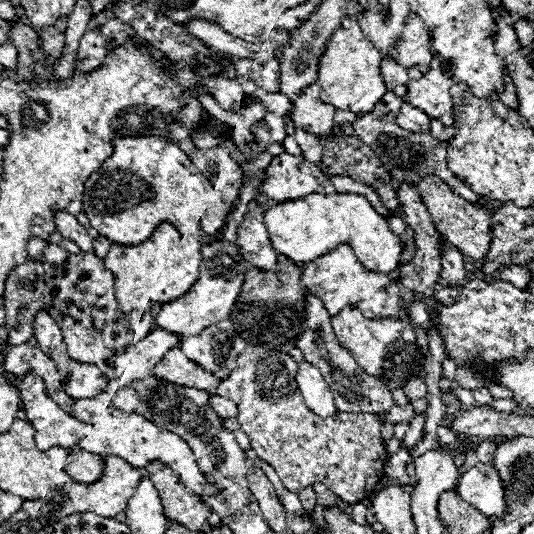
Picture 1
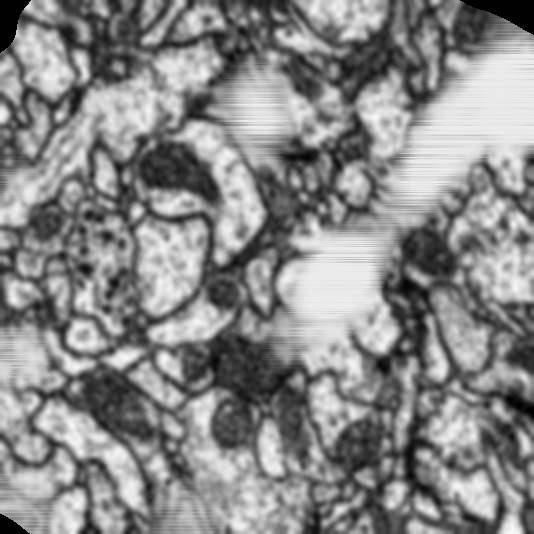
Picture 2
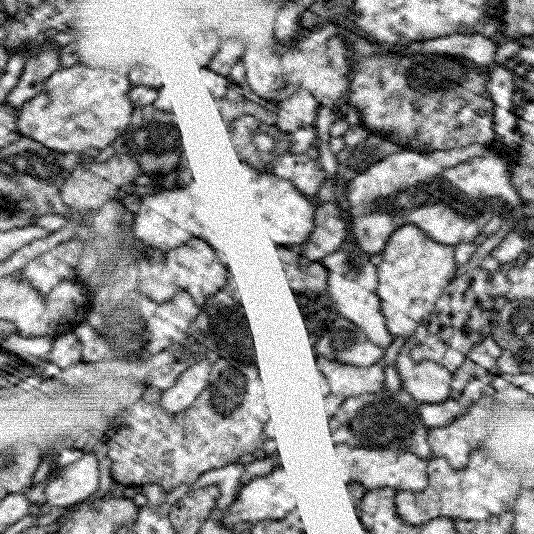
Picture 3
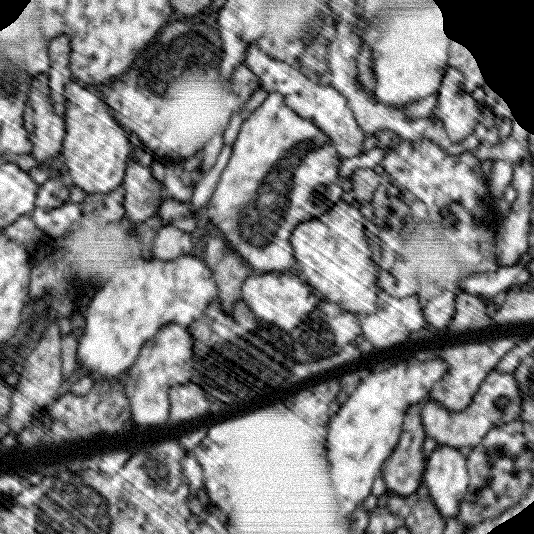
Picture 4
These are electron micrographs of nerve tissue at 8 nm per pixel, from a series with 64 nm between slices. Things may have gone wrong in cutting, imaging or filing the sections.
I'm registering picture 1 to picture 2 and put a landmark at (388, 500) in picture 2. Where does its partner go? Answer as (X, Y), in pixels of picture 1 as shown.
(447, 405)

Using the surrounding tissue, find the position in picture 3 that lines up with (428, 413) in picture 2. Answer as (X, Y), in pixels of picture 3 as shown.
(88, 264)

